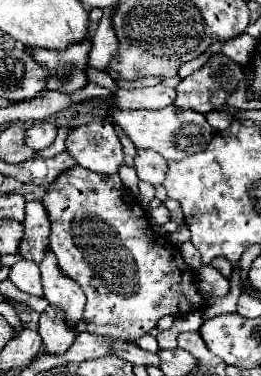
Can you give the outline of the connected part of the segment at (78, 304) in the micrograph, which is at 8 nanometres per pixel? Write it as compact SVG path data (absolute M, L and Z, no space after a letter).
M47 250L43 262L39 264L39 270L41 270L45 298L49 300L51 306L59 306L65 312L67 322L71 322L69 326L73 328L75 322L81 318L85 306L85 294L81 286L59 270L57 258L51 250Z

